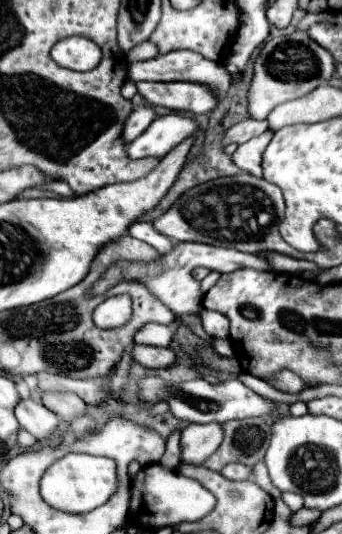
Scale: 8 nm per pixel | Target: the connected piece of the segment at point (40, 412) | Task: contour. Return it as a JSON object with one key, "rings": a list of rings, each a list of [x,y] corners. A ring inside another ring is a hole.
{"rings":[[[32,399],[20,401],[20,405],[16,407],[16,419],[18,419],[20,427],[26,429],[28,433],[32,433],[38,441],[48,439],[60,423],[56,413],[52,413],[42,403],[36,403]]]}

